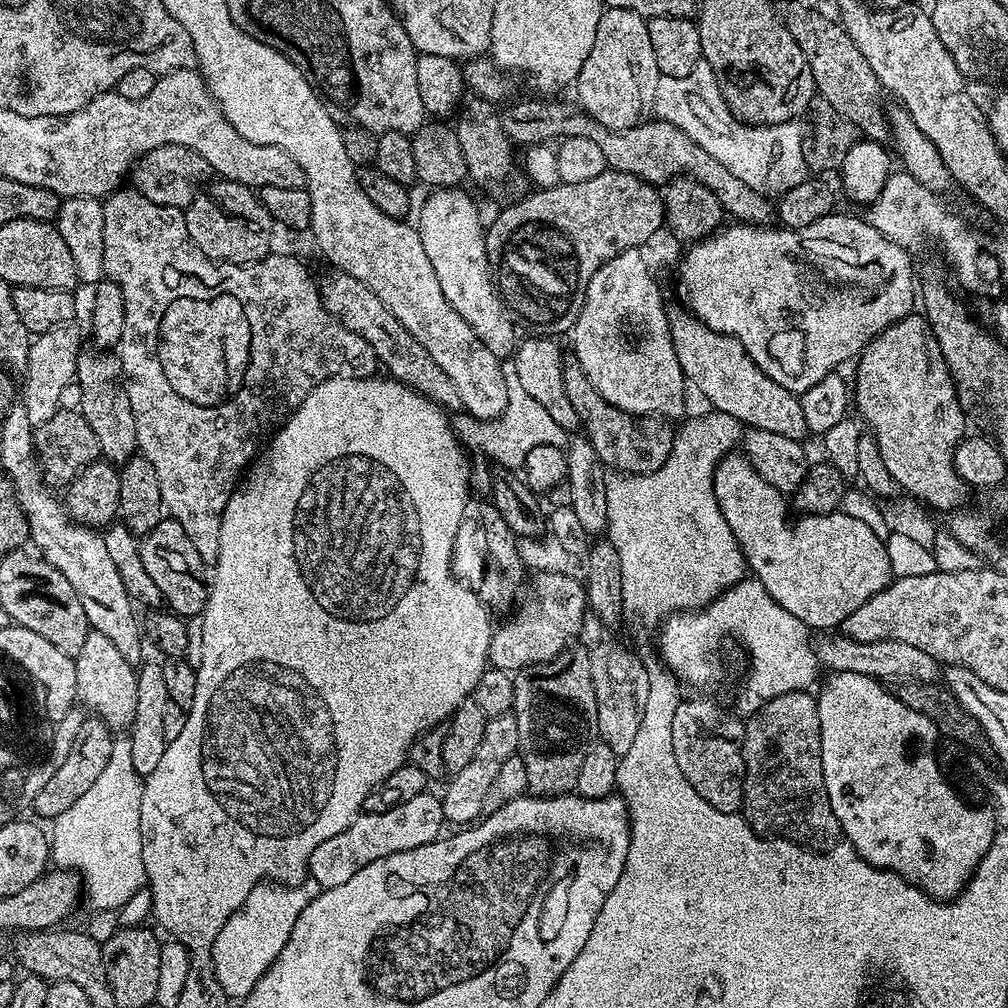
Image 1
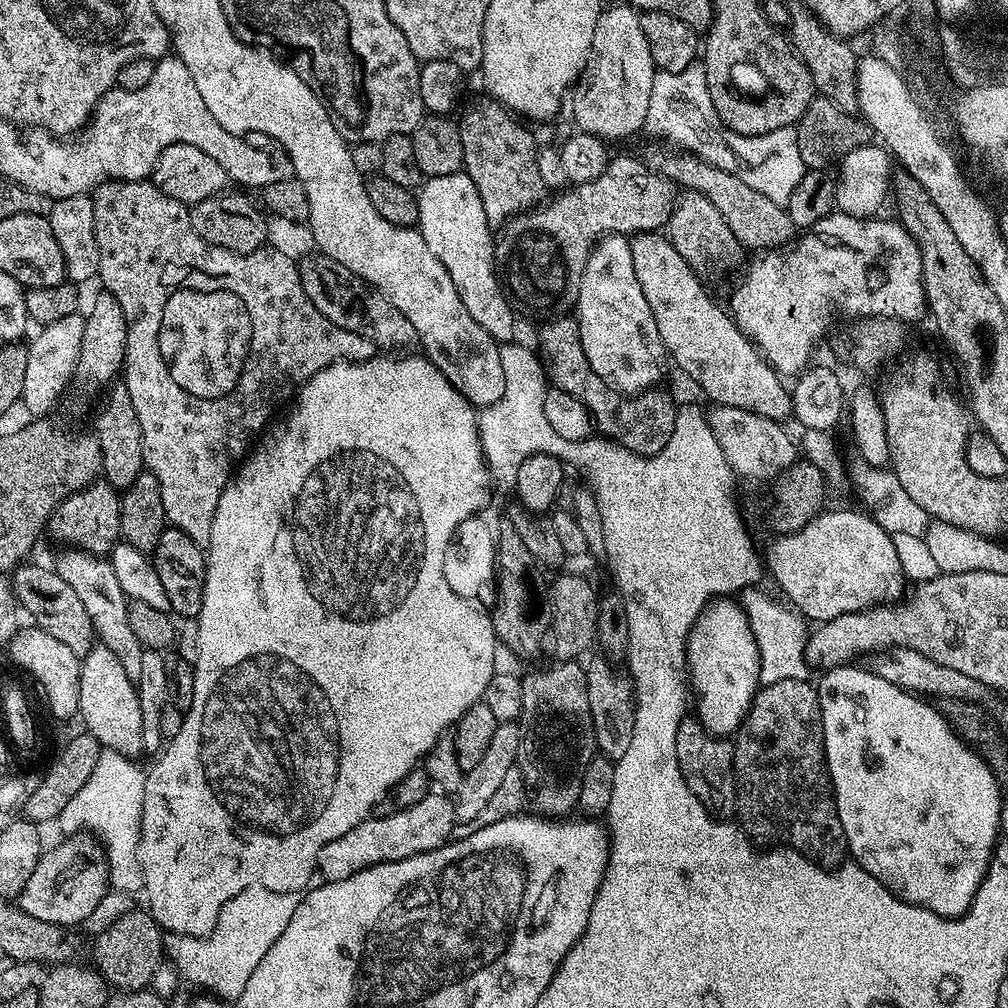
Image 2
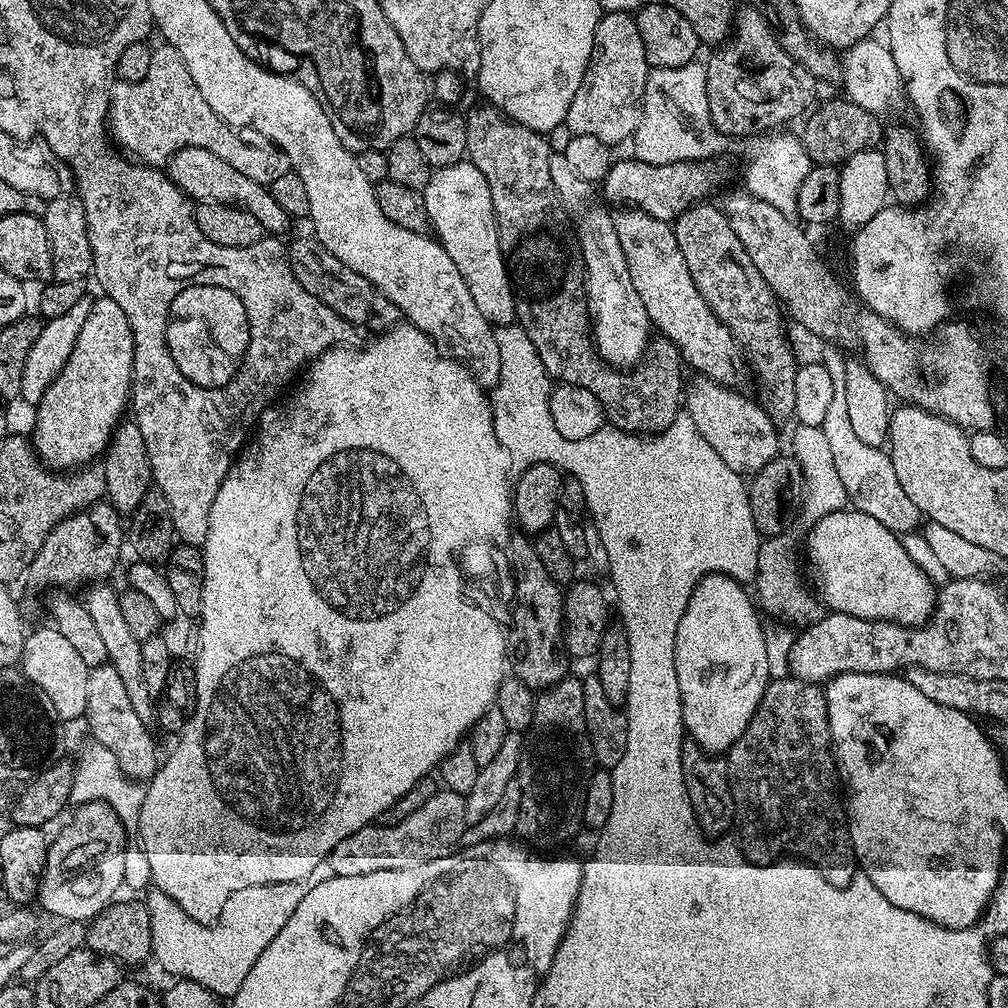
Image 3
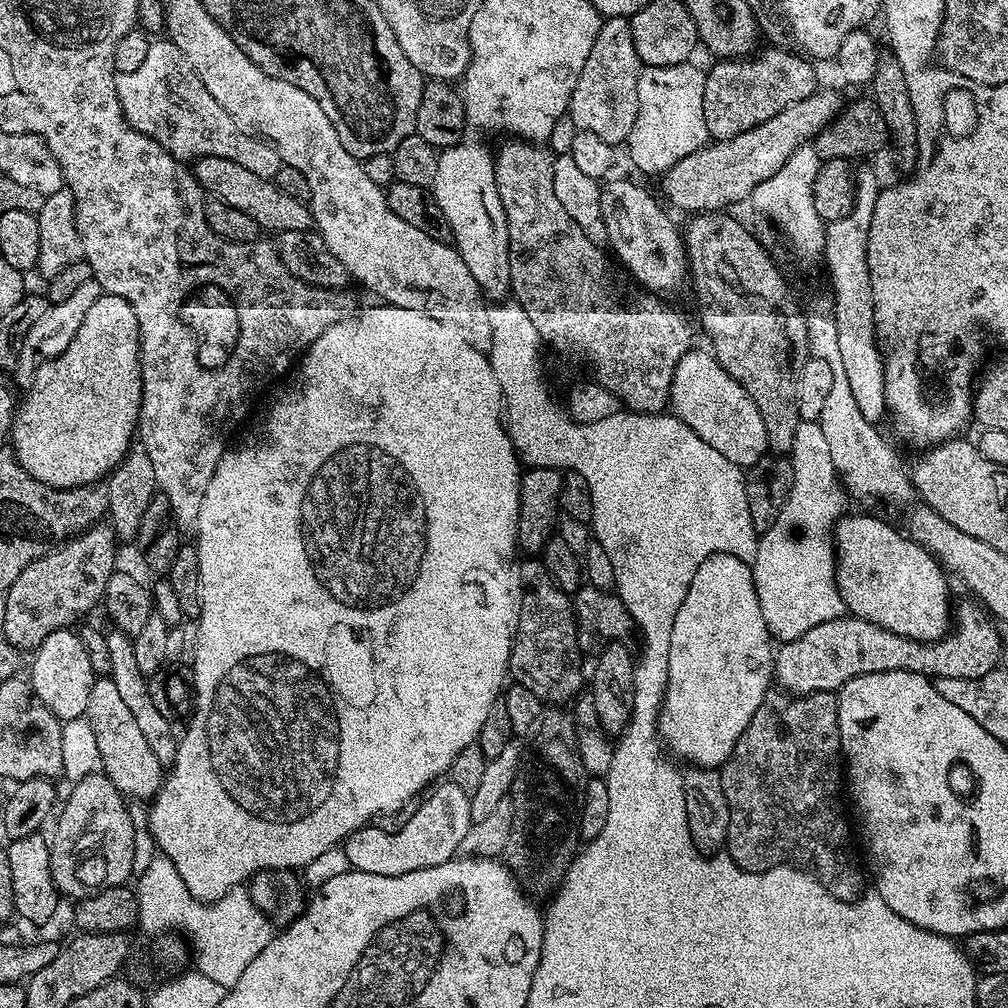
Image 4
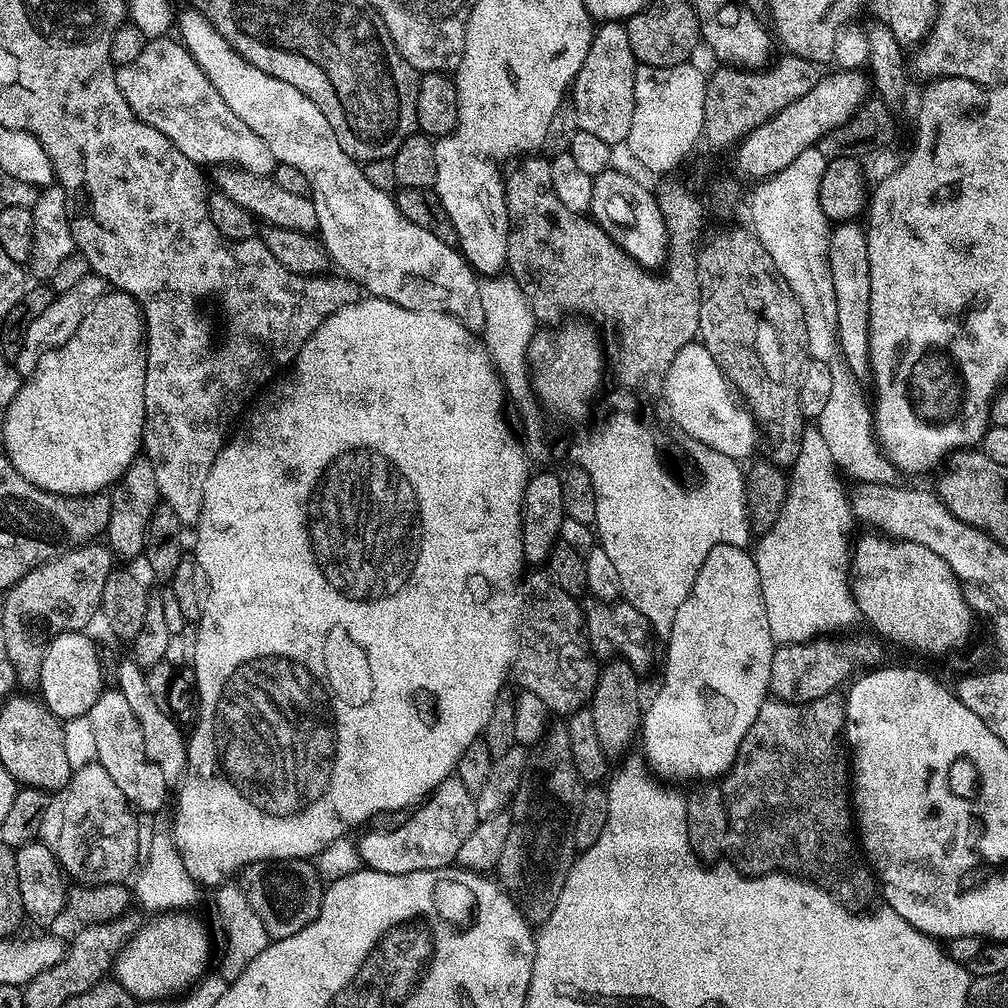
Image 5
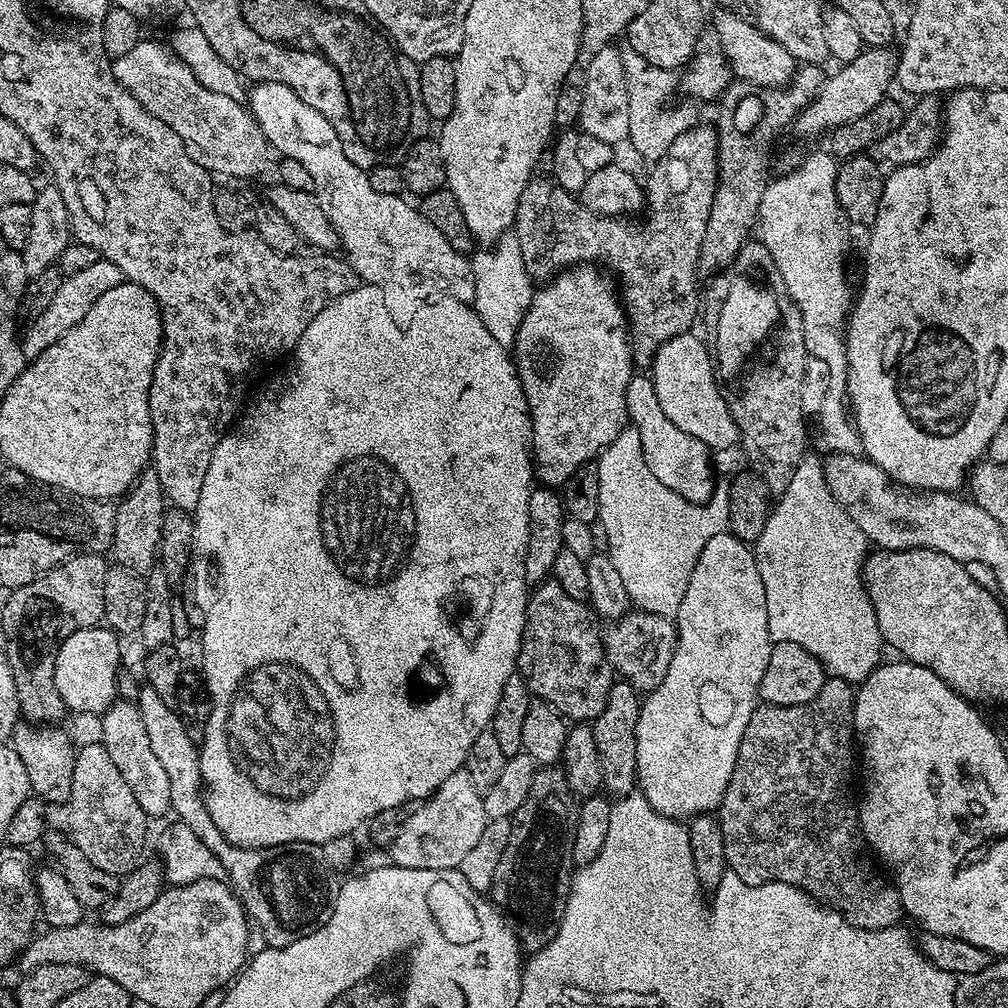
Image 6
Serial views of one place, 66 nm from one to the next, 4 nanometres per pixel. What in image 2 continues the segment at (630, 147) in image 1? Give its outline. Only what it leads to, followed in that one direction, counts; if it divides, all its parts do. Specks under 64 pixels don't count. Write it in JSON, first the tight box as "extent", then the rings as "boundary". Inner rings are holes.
{"extent":[642,142,798,249],"boundary":[[[652,142],[652,145],[642,153],[642,159],[648,167],[661,172],[665,178],[681,189],[702,192],[706,198],[710,198],[710,202],[714,202],[714,206],[718,209],[718,214],[726,218],[726,226],[730,226],[736,241],[745,249],[779,248],[787,245],[797,235],[798,229],[790,222],[790,214],[785,205],[770,202],[766,194],[758,194],[758,190],[746,186],[742,178],[734,178],[734,174],[706,162],[693,152],[677,150],[660,142]]]}

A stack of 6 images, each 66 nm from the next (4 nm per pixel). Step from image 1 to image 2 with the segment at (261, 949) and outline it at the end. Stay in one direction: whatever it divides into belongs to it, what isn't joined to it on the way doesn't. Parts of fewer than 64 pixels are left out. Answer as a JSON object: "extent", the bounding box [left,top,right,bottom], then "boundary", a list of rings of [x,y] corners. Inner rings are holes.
{"extent":[165,887,300,1002],"boundary":[[[262,887],[244,888],[218,914],[218,922],[209,936],[180,936],[171,933],[165,937],[165,955],[179,977],[200,986],[202,990],[226,1002],[236,1000],[246,988],[250,975],[262,962],[270,946],[286,930],[300,896],[294,892],[275,892]]]}

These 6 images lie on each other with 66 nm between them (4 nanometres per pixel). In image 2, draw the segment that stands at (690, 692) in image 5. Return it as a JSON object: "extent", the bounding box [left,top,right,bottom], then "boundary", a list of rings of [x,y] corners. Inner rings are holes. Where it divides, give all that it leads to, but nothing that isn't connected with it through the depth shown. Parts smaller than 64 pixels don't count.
{"extent":[686,598,761,738],"boundary":[[[732,598],[709,600],[688,631],[686,676],[694,693],[694,712],[700,725],[721,738],[740,731],[748,707],[761,687],[758,643],[741,605]]]}

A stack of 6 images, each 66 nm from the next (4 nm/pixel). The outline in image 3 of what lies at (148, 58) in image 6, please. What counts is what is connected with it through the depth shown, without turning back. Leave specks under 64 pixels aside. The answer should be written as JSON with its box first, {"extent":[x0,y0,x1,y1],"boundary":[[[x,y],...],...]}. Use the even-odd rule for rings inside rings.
{"extent":[108,43,290,186],"boundary":[[[161,43],[153,47],[150,71],[146,73],[146,78],[138,82],[117,79],[113,83],[112,99],[108,101],[108,127],[111,139],[129,157],[153,166],[167,165],[172,155],[178,150],[190,146],[202,146],[202,150],[210,150],[213,154],[218,154],[222,162],[230,162],[230,166],[235,166],[241,174],[246,174],[246,178],[254,178],[254,182],[262,182],[270,186],[278,177],[290,171],[290,165],[283,150],[275,146],[259,148],[256,144],[247,144],[240,137],[243,135],[233,131],[222,118],[218,118],[218,114],[214,114],[214,110],[210,110],[206,98],[202,98],[202,90],[198,90],[194,78],[190,78],[190,70],[186,70],[186,62],[182,62],[182,54],[178,54],[178,50],[171,44]]]}

